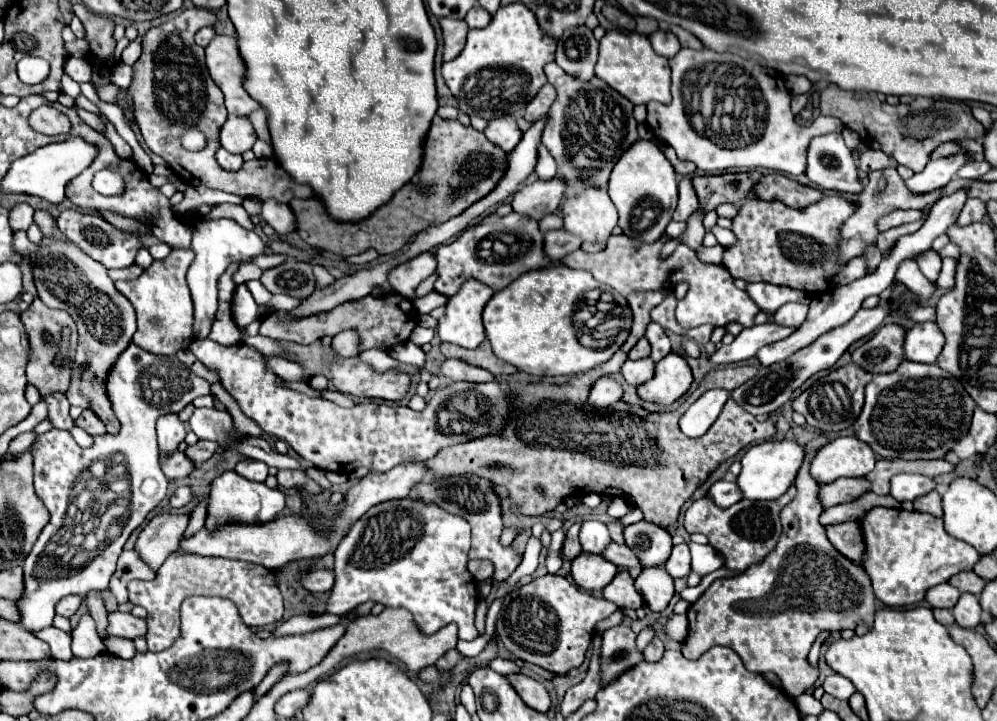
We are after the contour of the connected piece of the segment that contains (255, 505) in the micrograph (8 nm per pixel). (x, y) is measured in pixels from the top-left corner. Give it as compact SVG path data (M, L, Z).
M232 470L222 472L218 478L214 478L210 488L212 488L212 494L210 494L210 506L208 506L206 526L204 526L208 532L216 532L218 528L228 526L228 524L242 524L244 526L244 524L270 522L286 506L286 496L282 490L278 490L278 488L272 490L266 484L246 480Z

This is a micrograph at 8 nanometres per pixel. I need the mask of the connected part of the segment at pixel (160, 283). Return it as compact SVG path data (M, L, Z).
M172 250L168 258L154 260L152 266L142 272L140 278L130 282L116 282L116 288L132 302L136 310L138 330L132 342L142 350L162 356L174 356L184 346L186 338L192 338L192 298L184 278L192 260L192 250Z

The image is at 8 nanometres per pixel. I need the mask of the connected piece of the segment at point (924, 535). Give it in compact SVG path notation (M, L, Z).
M876 506L860 518L864 530L864 566L872 578L874 594L886 606L918 604L926 590L946 582L950 576L972 570L980 554L964 540L952 538L942 524L942 518L924 512L908 512Z

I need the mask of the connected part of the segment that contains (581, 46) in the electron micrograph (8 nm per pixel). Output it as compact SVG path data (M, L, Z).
M586 26L580 28L570 28L564 32L564 36L558 40L558 50L556 50L556 64L562 66L564 72L572 74L574 78L580 78L582 82L588 82L594 78L594 66L598 60L598 40L592 36L592 30Z

